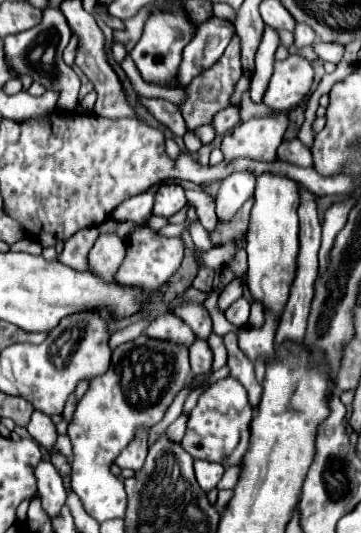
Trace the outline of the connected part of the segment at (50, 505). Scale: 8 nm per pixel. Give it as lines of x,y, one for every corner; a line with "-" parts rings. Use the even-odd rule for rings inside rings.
41,460
35,468
35,478
37,478
37,492
41,496
43,510
49,516
57,516
67,498
61,476
55,472
49,460

